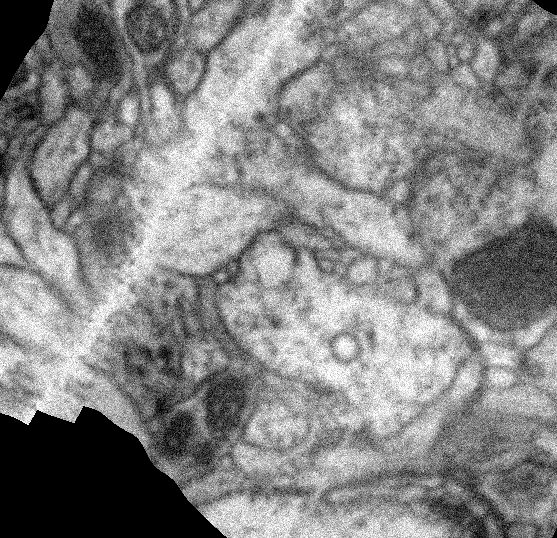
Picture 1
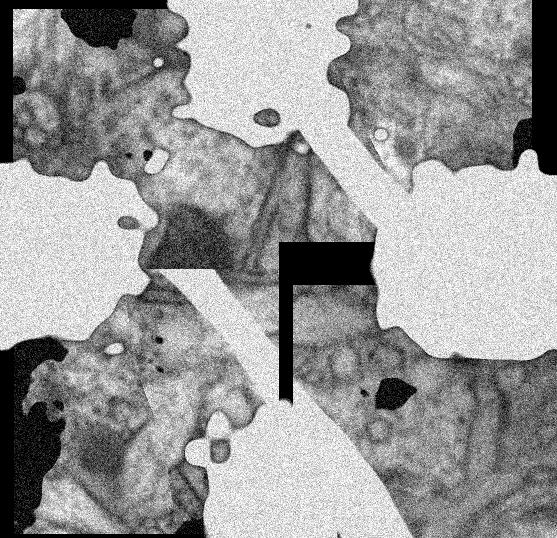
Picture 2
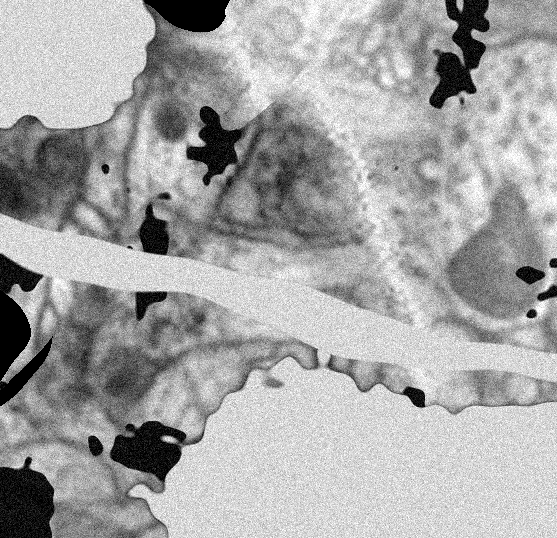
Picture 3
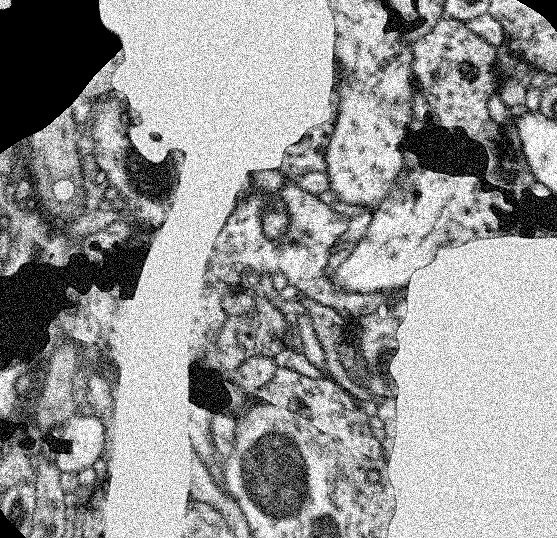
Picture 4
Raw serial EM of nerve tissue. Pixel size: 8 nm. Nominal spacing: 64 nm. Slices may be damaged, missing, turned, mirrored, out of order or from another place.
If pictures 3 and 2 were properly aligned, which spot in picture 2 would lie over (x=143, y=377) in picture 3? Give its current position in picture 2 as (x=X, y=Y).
(x=111, y=451)

